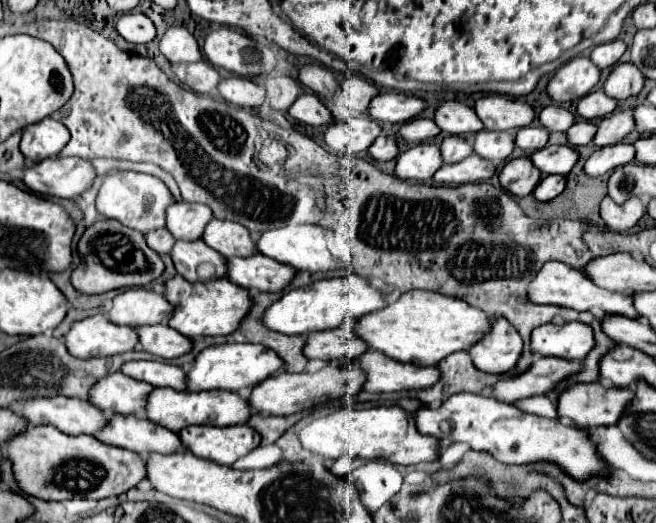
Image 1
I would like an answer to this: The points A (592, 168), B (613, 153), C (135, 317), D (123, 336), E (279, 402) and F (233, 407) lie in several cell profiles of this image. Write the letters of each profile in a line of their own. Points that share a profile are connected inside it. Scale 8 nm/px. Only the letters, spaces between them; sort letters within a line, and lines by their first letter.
A B
C
D
E
F

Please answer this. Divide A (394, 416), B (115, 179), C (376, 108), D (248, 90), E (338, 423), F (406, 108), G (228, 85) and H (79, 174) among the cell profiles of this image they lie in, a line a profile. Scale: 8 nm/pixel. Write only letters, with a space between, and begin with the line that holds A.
A E
B
C F
D G
H

